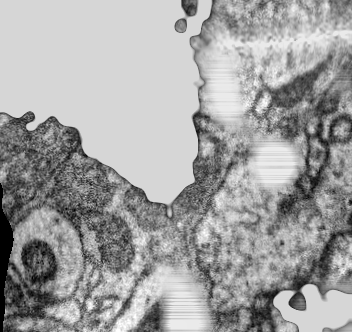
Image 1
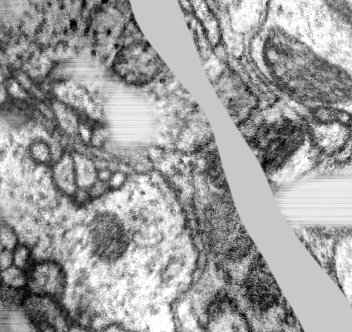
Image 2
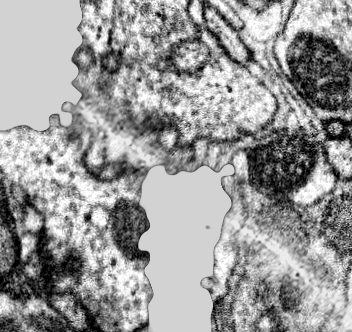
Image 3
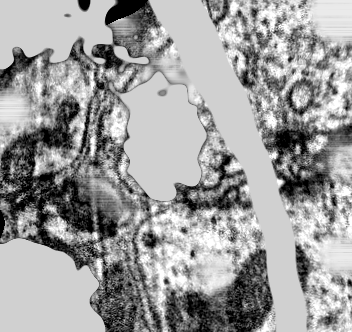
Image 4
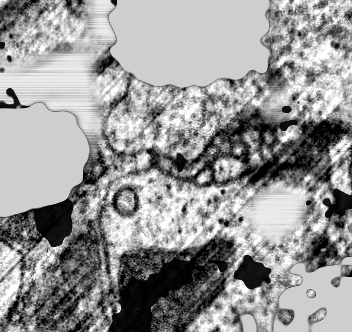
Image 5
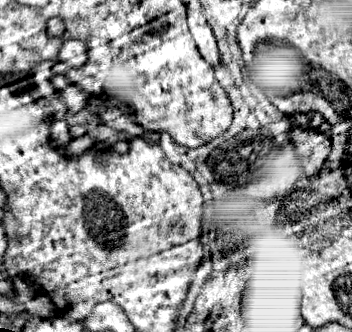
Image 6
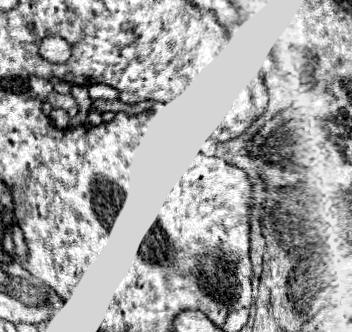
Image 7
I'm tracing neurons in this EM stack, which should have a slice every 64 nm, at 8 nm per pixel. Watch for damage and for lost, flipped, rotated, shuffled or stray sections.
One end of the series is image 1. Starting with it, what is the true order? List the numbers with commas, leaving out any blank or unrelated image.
1, 2, 3, 6, 7, 4, 5

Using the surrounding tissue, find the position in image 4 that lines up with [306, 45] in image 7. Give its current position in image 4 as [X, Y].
[66, 94]

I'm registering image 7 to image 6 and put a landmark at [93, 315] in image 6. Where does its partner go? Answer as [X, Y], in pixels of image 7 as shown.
[167, 329]

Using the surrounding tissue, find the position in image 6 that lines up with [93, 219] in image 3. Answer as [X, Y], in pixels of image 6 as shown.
[64, 202]

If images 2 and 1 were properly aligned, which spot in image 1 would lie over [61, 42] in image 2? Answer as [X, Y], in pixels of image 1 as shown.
[305, 3]

